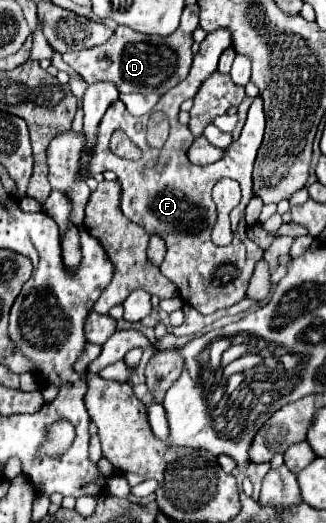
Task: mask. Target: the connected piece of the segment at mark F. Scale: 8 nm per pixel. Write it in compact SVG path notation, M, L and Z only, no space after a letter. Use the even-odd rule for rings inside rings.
M218 29L214 33L208 33L206 39L200 43L200 51L196 53L196 57L192 61L188 77L184 81L180 81L180 85L172 87L170 95L164 95L162 105L160 105L160 101L156 103L154 111L164 111L170 121L170 137L162 149L152 149L146 143L146 135L142 131L134 129L136 123L146 127L148 115L134 117L128 113L128 109L124 105L110 105L98 123L96 145L92 147L88 165L89 177L93 177L96 173L102 173L102 171L114 171L118 175L118 181L122 187L122 201L120 201L122 213L130 221L146 227L148 233L158 231L158 235L164 237L168 251L166 251L166 257L160 265L160 271L168 279L172 279L172 283L178 287L180 297L188 305L192 305L196 311L200 311L202 315L210 315L214 311L226 309L226 307L242 301L246 297L246 289L248 289L248 281L252 277L254 265L264 255L264 251L254 241L248 239L246 219L244 219L244 209L254 195L254 191L252 191L252 165L256 159L256 151L262 143L262 135L264 135L262 97L256 97L252 101L250 109L248 109L246 125L240 133L240 139L232 141L226 155L212 165L194 165L188 161L188 149L194 141L194 135L190 133L188 125L182 125L178 121L180 103L186 99L192 99L196 95L202 81L208 79L216 71L218 57L230 43L232 43L232 37L230 37L230 31L226 31L226 29ZM116 129L126 131L128 137L140 147L142 157L138 161L120 159L110 151L108 141ZM222 177L230 177L240 183L242 201L230 213L232 231L234 231L232 243L226 247L216 247L210 239L210 231L216 223L216 205L212 201L212 187Z

